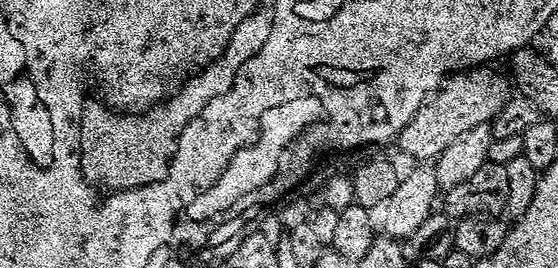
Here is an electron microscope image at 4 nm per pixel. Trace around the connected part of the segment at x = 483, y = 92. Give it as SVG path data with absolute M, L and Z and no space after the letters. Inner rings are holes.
M488 66L473 67L471 70L449 74L444 85L432 99L420 106L399 134L396 145L412 158L434 160L462 133L491 123L512 96L509 79L492 69Z

